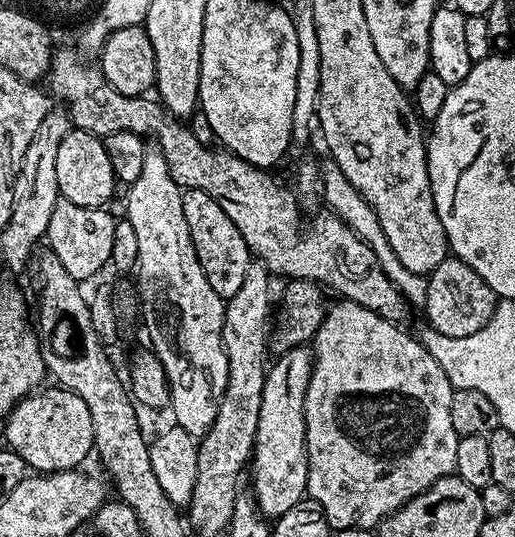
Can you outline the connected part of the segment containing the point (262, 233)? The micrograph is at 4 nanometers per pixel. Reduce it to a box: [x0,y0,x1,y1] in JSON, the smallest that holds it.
[47,47,411,324]

